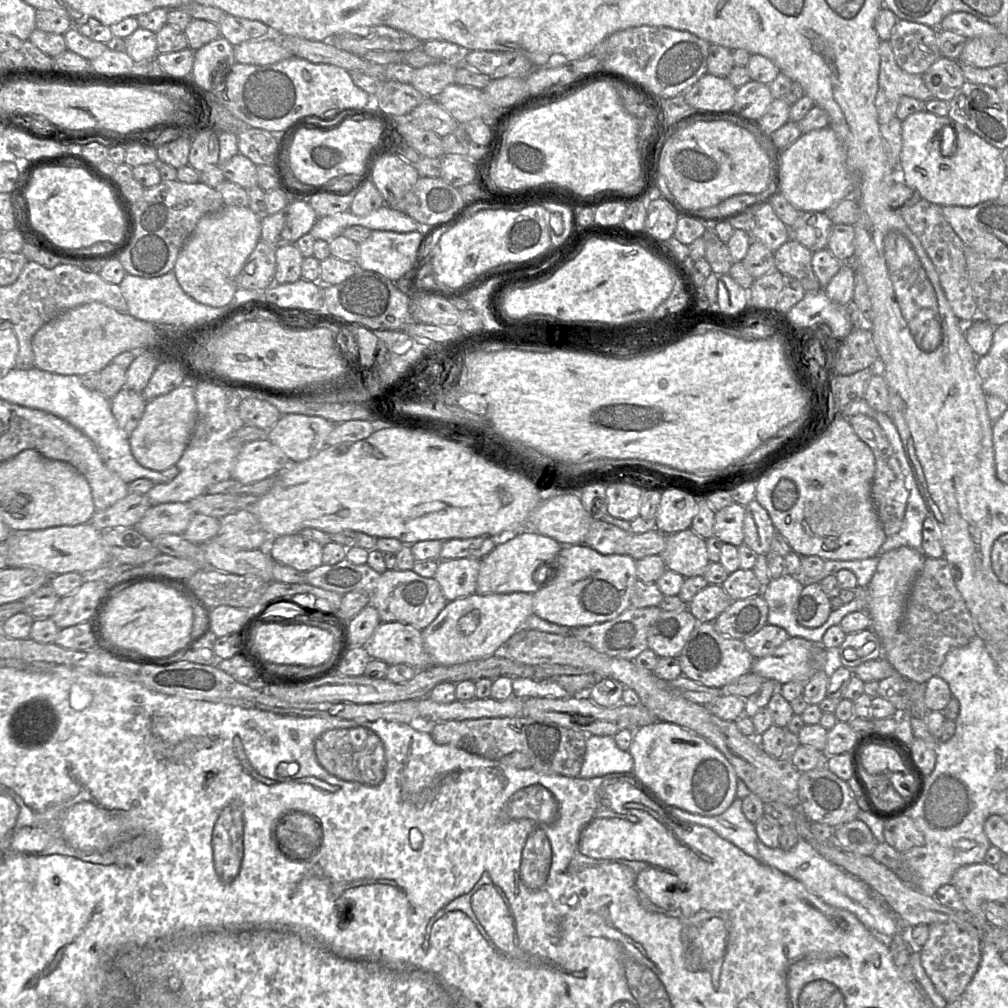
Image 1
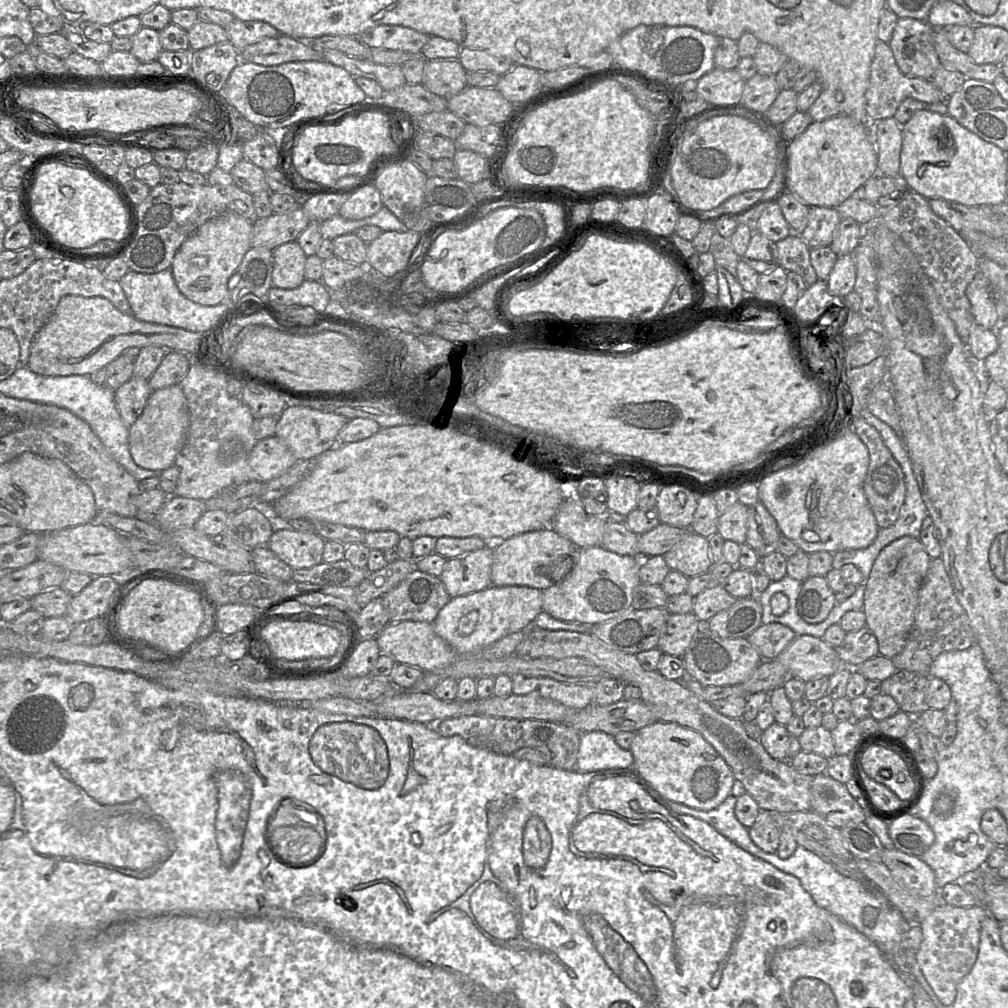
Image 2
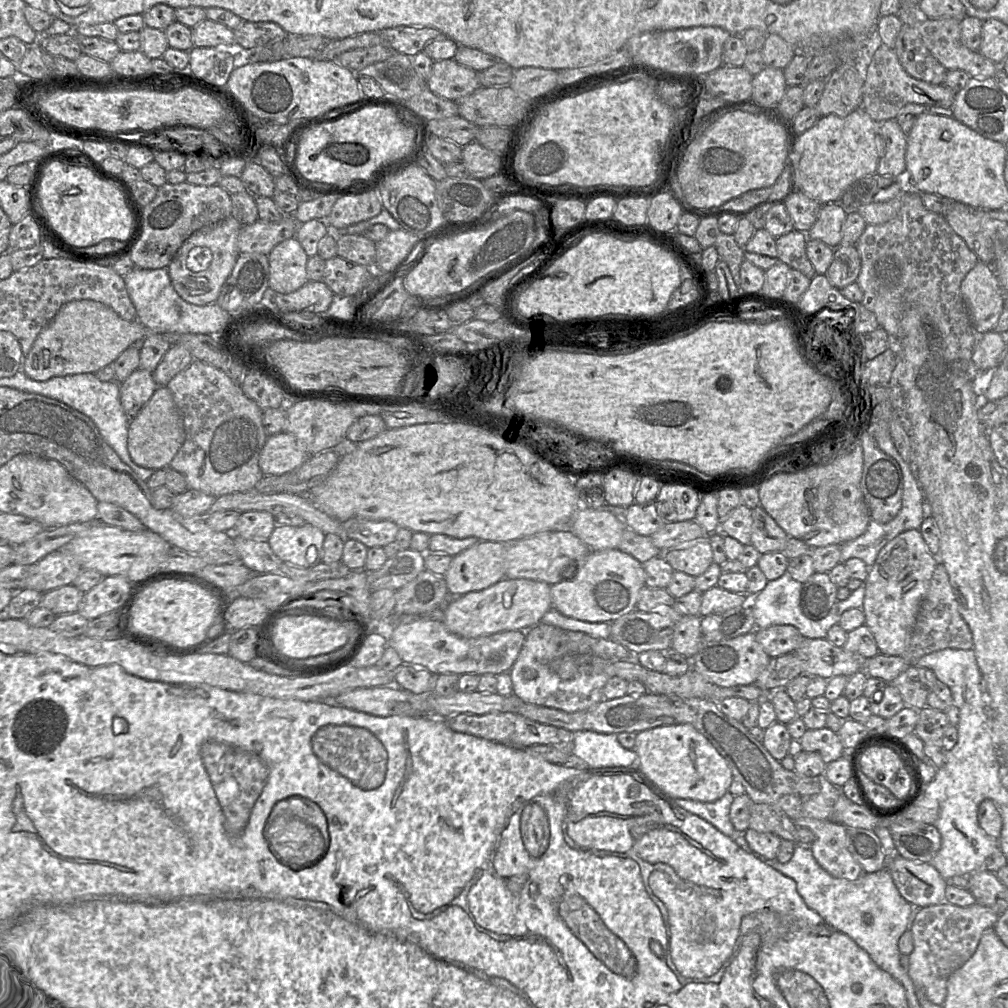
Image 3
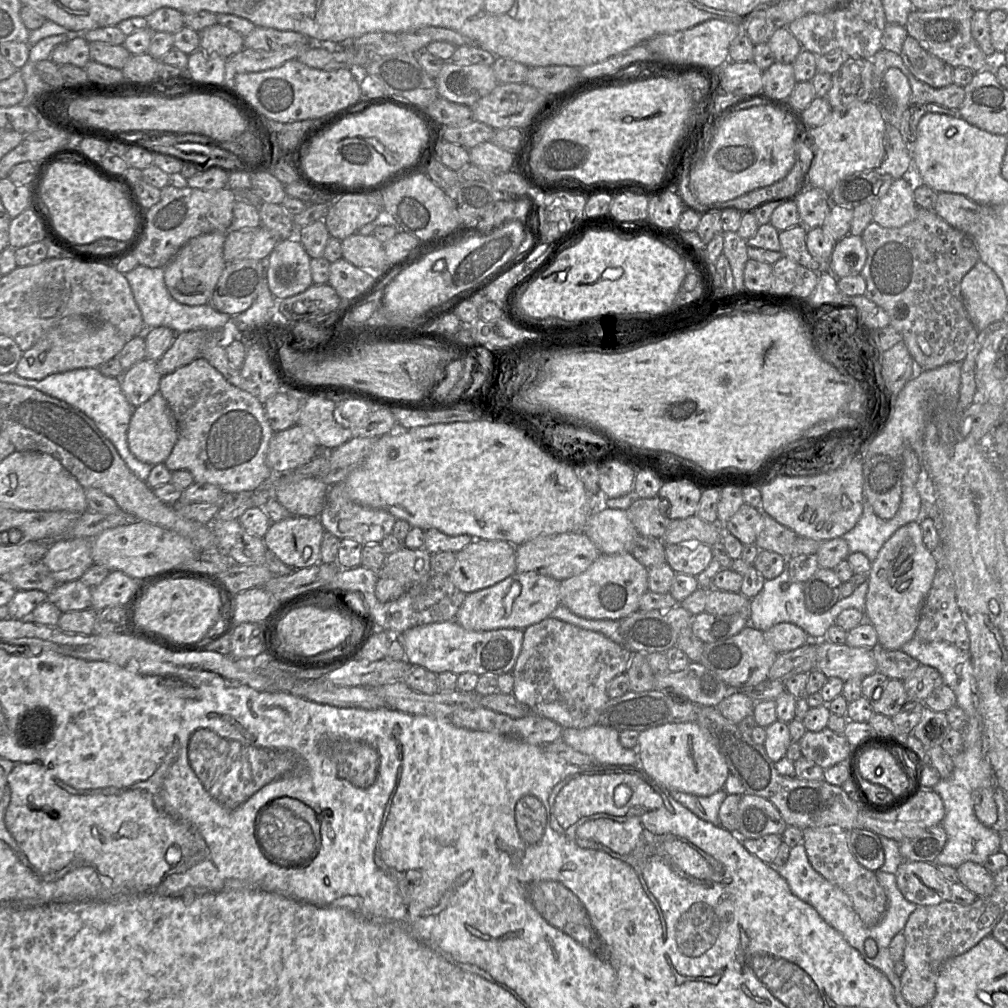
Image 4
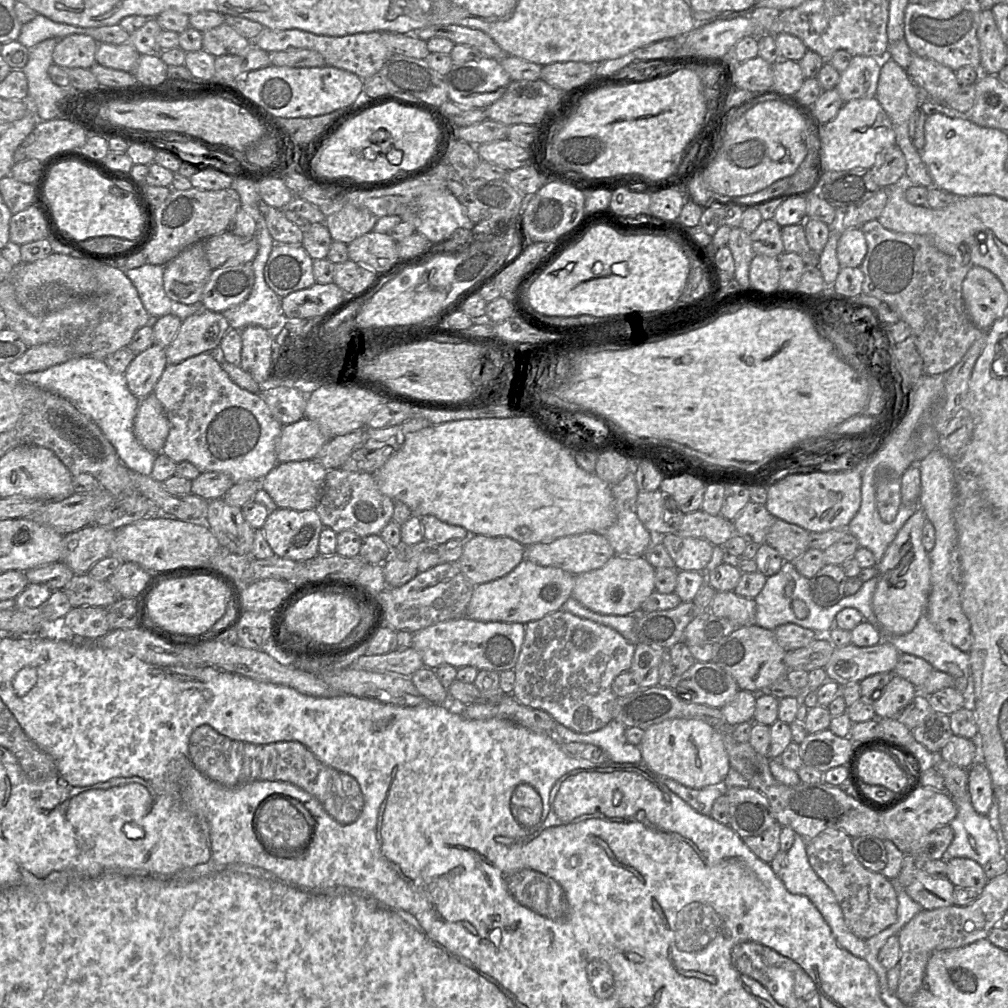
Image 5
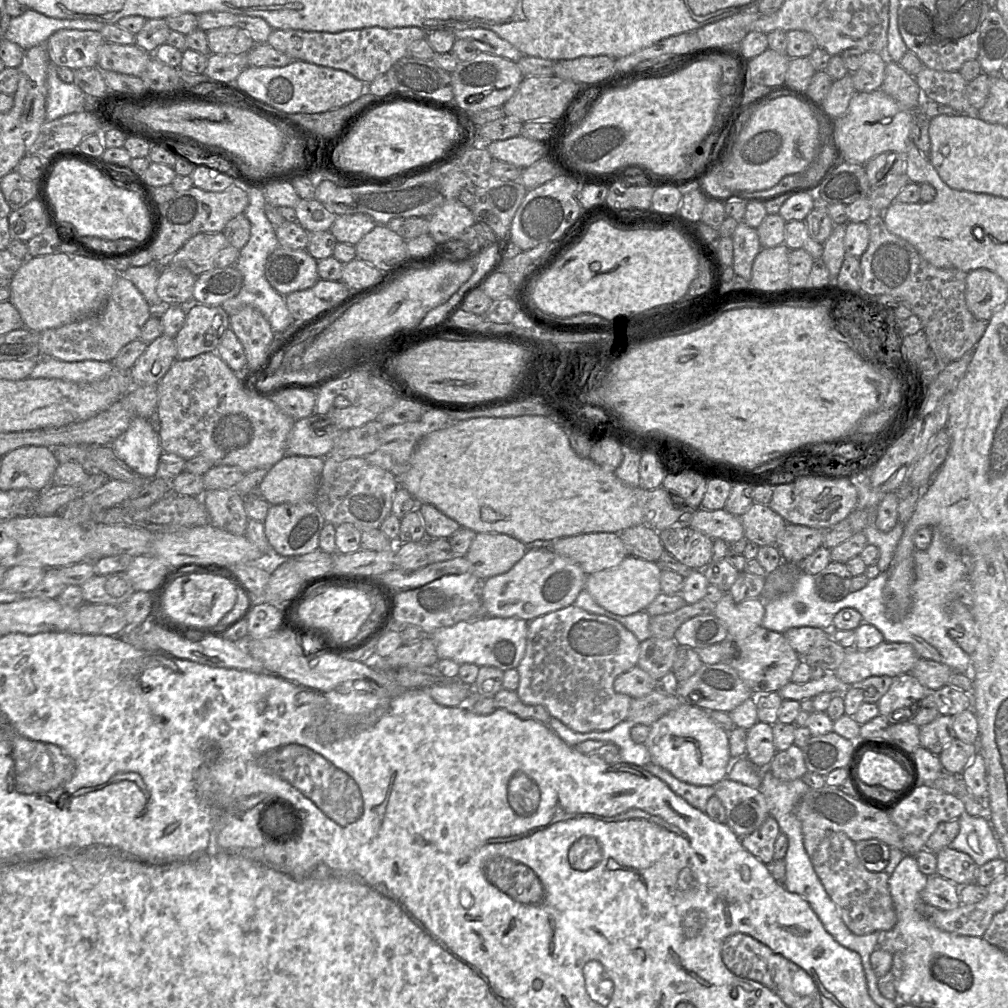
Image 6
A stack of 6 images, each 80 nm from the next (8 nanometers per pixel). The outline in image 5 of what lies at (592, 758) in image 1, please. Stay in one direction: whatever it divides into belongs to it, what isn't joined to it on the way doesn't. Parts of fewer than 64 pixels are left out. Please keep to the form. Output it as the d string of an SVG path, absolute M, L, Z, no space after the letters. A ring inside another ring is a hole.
M612 720L603 728L590 733L577 733L557 723L554 736L562 742L583 742L601 748L609 761L619 764L642 764L640 747L626 740L626 727L621 722Z

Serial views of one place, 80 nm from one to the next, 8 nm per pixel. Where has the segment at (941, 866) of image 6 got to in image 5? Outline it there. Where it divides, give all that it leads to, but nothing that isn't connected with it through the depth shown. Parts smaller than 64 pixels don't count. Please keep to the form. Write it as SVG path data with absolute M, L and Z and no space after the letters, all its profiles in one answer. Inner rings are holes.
M969 858L947 861L946 877L955 887L983 890L988 882L983 866Z

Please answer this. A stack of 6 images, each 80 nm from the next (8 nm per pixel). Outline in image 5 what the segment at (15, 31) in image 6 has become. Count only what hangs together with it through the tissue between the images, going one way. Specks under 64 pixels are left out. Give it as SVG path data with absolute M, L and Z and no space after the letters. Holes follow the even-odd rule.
M38 14L32 21L22 24L17 41L27 49L30 49L48 39L64 38L72 34L85 35L87 29L88 28L57 23Z

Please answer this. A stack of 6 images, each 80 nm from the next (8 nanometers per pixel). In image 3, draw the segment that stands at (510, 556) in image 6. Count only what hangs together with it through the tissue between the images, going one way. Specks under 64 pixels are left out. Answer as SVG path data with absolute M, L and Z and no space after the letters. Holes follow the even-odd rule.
M479 541L453 556L444 580L452 597L486 589L505 578L506 545Z

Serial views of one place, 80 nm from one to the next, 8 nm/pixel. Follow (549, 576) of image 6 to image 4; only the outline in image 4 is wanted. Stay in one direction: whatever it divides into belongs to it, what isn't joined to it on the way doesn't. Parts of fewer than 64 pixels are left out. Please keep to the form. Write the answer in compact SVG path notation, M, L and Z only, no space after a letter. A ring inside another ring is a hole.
M516 571L493 586L467 594L455 620L469 631L489 631L502 628L524 630L550 617L559 606L560 584L561 581L534 571Z

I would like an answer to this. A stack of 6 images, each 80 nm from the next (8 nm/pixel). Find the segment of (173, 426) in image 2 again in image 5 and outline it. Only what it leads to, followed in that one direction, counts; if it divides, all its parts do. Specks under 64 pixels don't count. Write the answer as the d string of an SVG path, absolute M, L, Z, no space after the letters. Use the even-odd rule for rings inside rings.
M151 393L140 400L133 425L138 442L152 452L161 453L169 430L168 418L157 397Z

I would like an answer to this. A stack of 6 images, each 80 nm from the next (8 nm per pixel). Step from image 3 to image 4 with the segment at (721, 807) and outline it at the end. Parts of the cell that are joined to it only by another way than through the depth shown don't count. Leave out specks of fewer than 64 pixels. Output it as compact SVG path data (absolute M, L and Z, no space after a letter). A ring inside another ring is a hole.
M722 789L709 796L697 796L677 790L669 790L672 797L701 819L720 826L719 808L727 792Z

